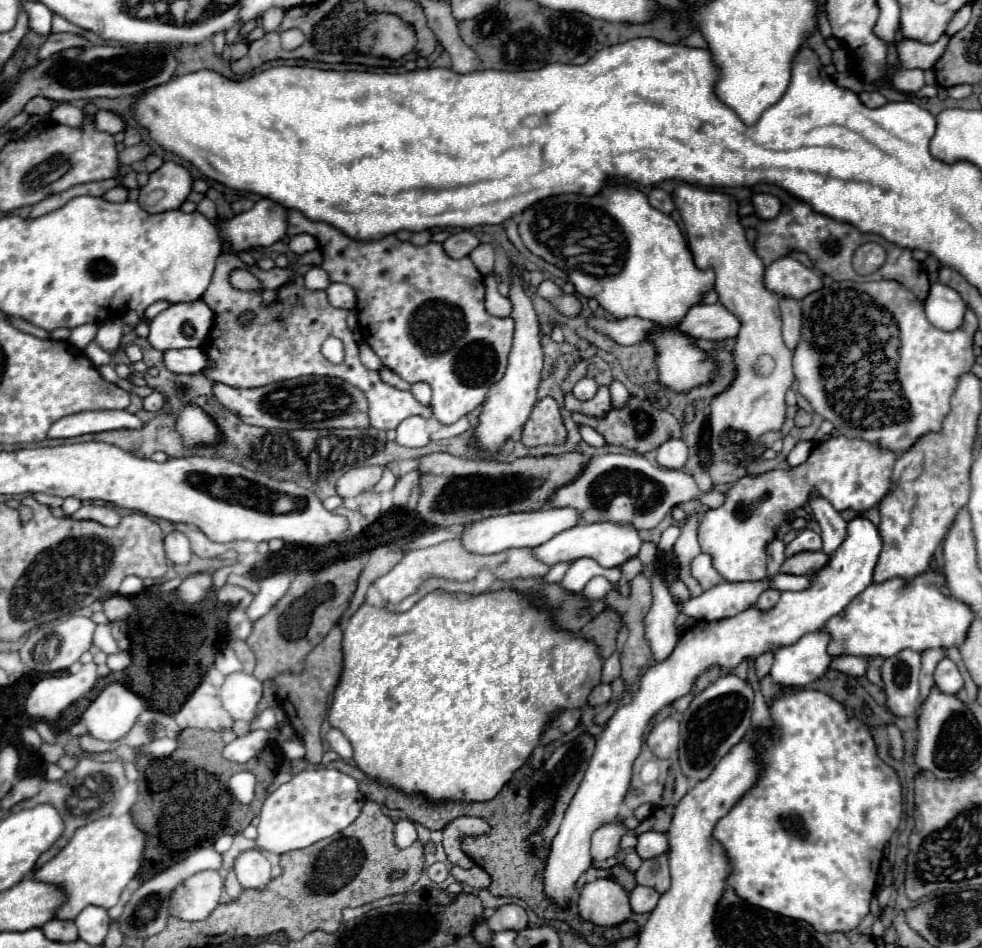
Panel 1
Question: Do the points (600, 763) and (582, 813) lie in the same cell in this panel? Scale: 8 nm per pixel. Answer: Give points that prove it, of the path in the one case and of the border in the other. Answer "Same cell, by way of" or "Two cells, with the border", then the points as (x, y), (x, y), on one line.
Same cell, by way of (592, 778)

